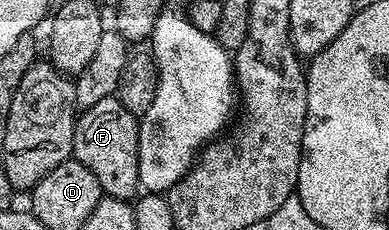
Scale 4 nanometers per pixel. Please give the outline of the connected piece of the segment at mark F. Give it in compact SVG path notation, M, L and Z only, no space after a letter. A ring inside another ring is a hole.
M115 97L98 101L98 105L85 107L79 112L76 120L76 132L72 142L74 158L94 177L98 177L101 192L109 199L137 198L141 190L138 173L140 119L122 101Z

